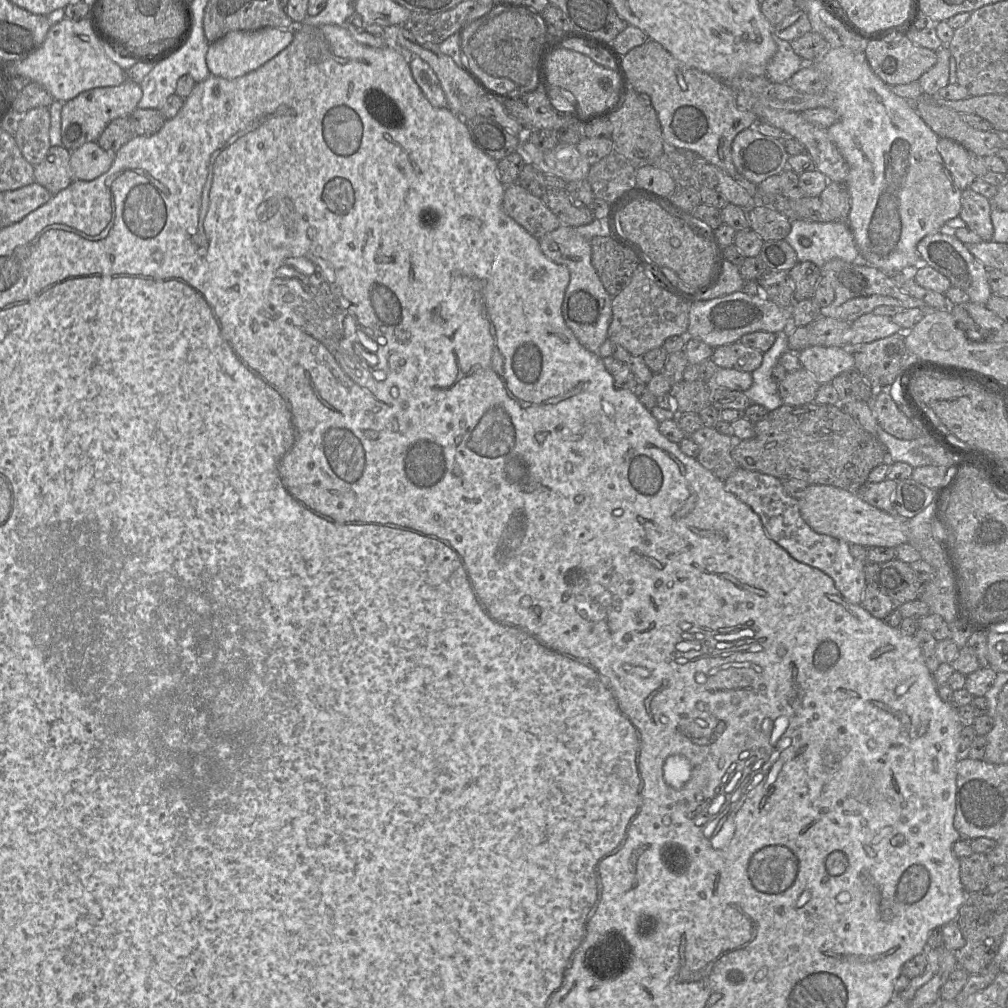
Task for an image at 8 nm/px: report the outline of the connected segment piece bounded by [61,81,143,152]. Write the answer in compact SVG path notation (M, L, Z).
M125 81L118 86L93 88L67 101L61 111L61 143L70 152L87 142L95 142L107 125L121 116L129 116L143 95L140 84Z

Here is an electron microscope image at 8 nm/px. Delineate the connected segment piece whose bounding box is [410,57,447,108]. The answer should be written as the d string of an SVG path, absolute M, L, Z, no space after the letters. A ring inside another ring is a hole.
M412 57L410 69L414 80L431 105L436 108L446 108L446 96L431 66L420 57Z

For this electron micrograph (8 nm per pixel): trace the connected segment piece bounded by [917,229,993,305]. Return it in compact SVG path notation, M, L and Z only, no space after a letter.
M942 229L934 234L927 235L918 244L917 250L920 262L944 275L950 280L952 286L965 291L972 303L985 305L992 296L988 282L988 269L977 260L951 231Z

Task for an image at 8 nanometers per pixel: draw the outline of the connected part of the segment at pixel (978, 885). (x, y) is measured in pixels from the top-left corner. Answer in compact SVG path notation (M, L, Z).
M973 852L971 855L959 858L960 880L968 893L983 892L988 884L992 864L983 853Z

